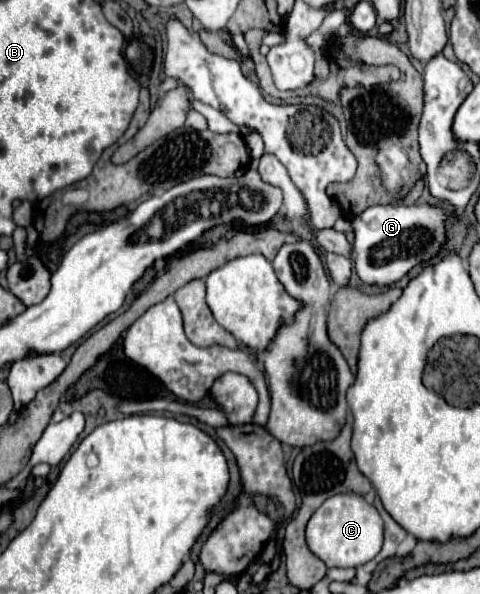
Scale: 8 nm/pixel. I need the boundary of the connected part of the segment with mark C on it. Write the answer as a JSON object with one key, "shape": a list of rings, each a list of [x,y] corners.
{"shape":[[[358,494],[330,496],[308,520],[306,542],[326,568],[356,568],[370,562],[382,548],[382,518],[378,510]]]}

